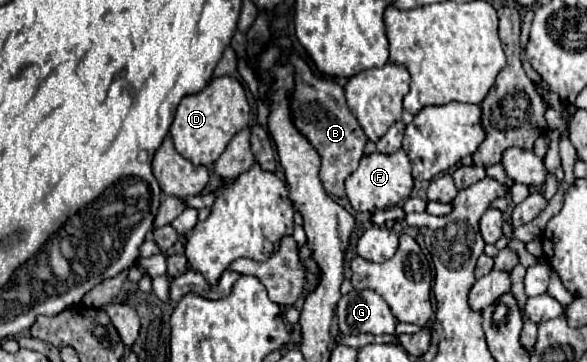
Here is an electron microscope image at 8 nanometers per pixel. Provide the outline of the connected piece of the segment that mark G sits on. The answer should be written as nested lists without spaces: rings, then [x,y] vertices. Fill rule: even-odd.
[[[371,289],[351,291],[337,305],[341,335],[385,335],[395,333],[397,319],[381,295]]]

